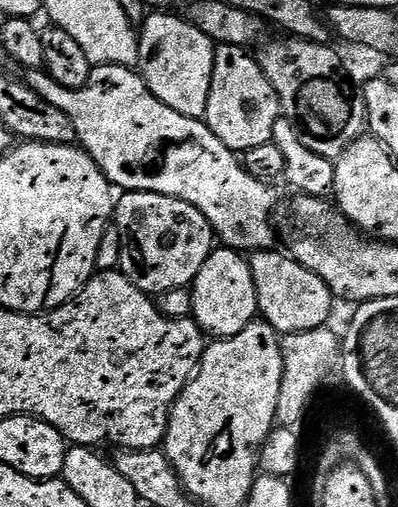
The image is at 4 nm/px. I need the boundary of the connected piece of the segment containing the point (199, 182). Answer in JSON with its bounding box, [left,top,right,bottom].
[26,66,277,252]

